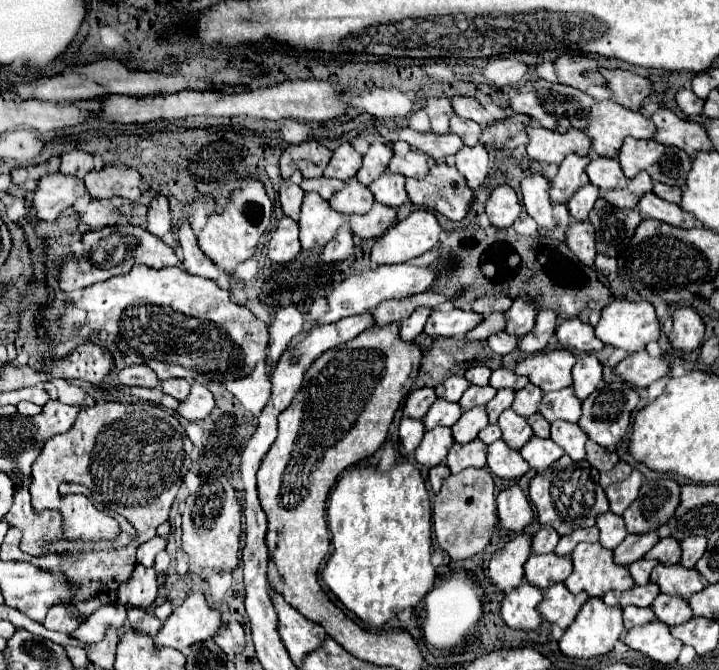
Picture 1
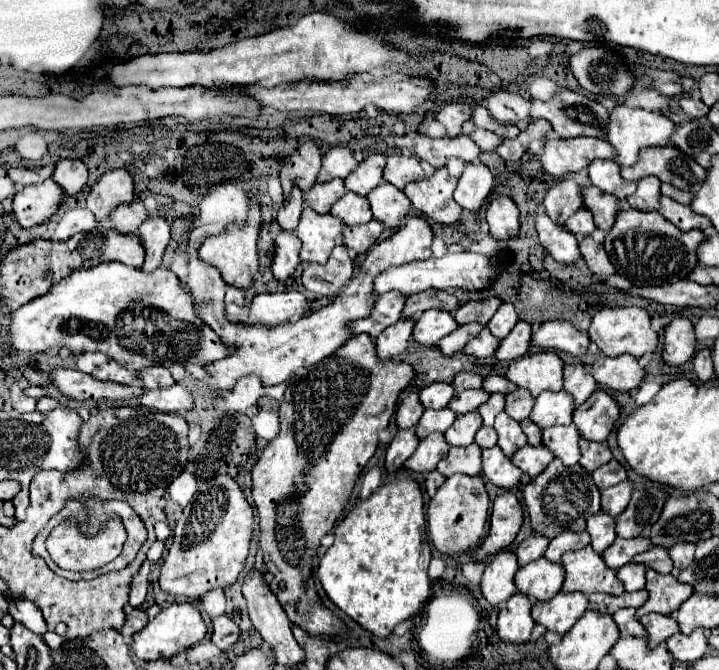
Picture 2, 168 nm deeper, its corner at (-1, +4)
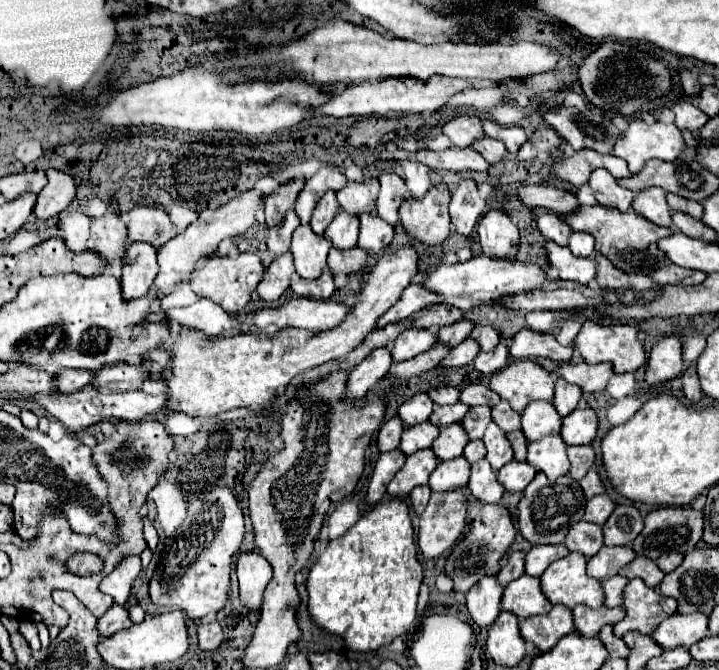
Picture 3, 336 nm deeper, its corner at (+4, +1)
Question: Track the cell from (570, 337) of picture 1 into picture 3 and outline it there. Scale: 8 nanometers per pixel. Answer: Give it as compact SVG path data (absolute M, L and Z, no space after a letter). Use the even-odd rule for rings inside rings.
M524 328L512 338L512 344L508 346L508 354L516 360L542 356L556 362L568 362L572 356L572 348L560 346L552 334L540 334Z

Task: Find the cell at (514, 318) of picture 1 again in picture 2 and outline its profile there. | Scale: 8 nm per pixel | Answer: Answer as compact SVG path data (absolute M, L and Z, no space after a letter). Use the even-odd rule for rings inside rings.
M503 303L497 309L497 313L493 315L493 319L491 319L491 323L487 327L495 337L505 339L511 333L511 329L517 325L517 321L519 321L519 315L515 311L515 305L513 303Z

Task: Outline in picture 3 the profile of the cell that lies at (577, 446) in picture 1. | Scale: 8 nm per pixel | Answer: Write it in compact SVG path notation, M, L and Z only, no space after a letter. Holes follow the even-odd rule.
M544 436L542 440L530 442L526 462L532 464L536 472L546 474L550 482L556 482L556 478L564 476L570 468L566 460L566 444L560 436Z

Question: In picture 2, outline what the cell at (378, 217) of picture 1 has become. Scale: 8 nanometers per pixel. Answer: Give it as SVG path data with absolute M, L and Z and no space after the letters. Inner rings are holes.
M371 219L369 223L363 225L351 225L343 229L343 243L353 249L355 253L365 253L383 233L383 223Z

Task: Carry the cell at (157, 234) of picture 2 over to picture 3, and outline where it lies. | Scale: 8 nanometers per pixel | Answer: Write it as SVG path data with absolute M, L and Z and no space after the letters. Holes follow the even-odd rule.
M132 242L130 260L126 260L122 270L122 298L136 300L146 296L156 274L156 250L146 242Z

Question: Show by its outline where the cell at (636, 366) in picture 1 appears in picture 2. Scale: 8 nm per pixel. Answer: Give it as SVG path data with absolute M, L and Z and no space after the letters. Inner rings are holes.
M619 355L615 359L599 357L589 367L589 373L597 383L615 391L633 391L647 377L647 369L631 355Z

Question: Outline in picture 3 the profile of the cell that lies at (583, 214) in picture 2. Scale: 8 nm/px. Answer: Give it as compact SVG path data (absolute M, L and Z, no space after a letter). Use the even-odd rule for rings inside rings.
M572 232L568 248L572 250L574 256L588 258L594 254L594 238L590 234L584 234L584 232Z

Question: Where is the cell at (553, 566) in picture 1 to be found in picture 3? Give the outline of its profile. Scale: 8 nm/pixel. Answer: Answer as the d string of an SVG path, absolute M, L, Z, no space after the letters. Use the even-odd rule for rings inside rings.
M524 574L504 588L500 608L504 612L514 612L518 618L528 618L536 614L548 614L552 604L546 600L546 596L542 596L540 580Z

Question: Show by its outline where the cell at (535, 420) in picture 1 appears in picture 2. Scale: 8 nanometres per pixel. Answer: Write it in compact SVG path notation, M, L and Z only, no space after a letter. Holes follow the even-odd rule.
M523 419L521 427L523 427L523 431L525 431L525 435L527 435L531 445L539 445L541 443L541 427L539 425L535 425L531 419Z

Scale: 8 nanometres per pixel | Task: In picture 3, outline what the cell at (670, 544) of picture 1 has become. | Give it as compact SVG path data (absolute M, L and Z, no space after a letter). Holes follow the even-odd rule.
M636 556L618 574L624 576L624 578L642 578L644 584L650 586L650 588L656 588L662 582L662 578L664 578L664 572L656 566L656 562L646 560L644 556Z

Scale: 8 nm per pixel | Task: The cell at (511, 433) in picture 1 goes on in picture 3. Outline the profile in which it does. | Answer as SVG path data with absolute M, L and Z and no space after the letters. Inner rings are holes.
M492 422L488 428L486 428L486 434L482 438L484 446L486 446L486 460L490 462L492 470L500 470L506 462L512 460L514 452L510 450L510 442L506 440L506 434Z

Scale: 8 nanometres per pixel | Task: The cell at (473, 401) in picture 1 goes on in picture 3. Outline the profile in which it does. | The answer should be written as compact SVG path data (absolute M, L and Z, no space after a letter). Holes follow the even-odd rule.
M456 402L454 406L446 406L446 408L434 406L434 412L430 414L428 422L434 424L434 426L444 428L444 426L450 426L450 424L454 424L454 422L460 422L466 412L468 412L468 406L462 404L462 402Z

